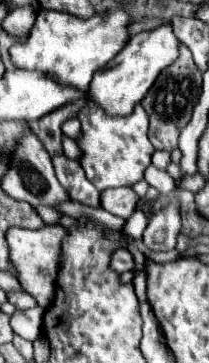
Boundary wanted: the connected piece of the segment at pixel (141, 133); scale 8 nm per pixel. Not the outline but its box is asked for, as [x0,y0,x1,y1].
[78,102,154,190]

